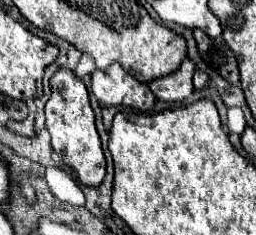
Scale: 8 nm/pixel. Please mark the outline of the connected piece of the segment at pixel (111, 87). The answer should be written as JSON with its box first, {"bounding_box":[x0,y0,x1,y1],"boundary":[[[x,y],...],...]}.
{"bounding_box":[91,63,155,113],"boundary":[[[113,63],[107,71],[95,69],[91,75],[91,91],[97,101],[105,107],[125,105],[141,113],[147,113],[155,105],[155,97],[145,83],[139,83],[135,77],[125,73],[121,65]]]}

